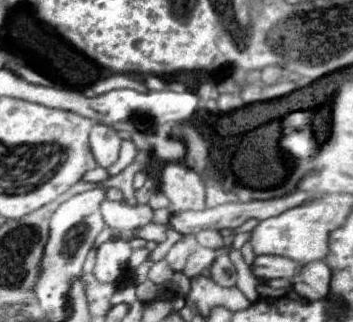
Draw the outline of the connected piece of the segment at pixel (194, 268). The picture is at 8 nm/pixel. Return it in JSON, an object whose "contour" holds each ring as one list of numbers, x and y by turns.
{"contour":[[219,247,219,249,197,249,189,259,187,259,187,265,183,267,183,275,187,275,189,279,201,275,207,267,213,265,213,261,221,255,221,253,227,253,229,249,227,247]]}

